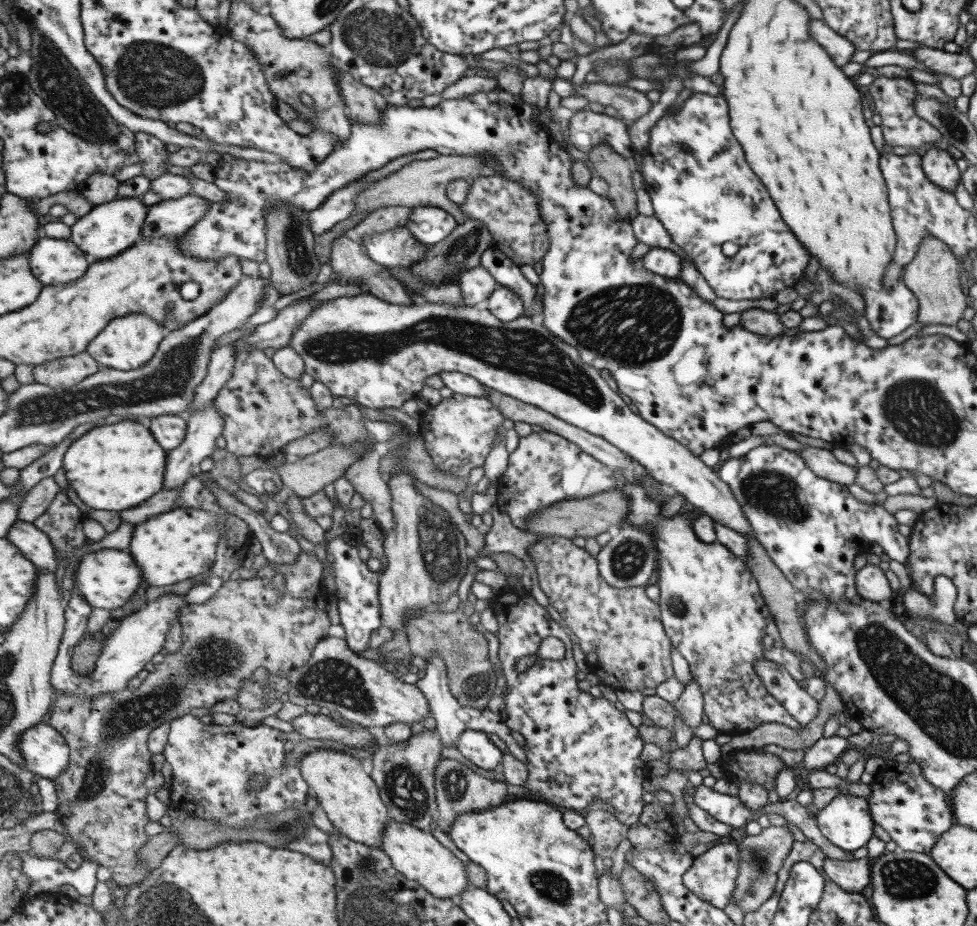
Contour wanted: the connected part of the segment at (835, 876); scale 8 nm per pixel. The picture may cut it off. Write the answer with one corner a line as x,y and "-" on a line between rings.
826,856
822,862
822,870
825,878
847,893
859,893
870,882
870,866
867,865
866,858
848,857
837,860

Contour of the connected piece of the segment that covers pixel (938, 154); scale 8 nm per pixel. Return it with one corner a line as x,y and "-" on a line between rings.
944,146
941,148
929,148
920,157
921,169
927,177
927,181
953,193
955,185
959,182
959,171
957,171
955,160
946,152

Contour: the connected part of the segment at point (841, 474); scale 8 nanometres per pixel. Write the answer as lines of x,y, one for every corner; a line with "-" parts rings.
807,445
797,453
803,459
803,464
815,476
842,484
843,486
854,483
856,472
853,471
853,467
837,461
831,454
831,451

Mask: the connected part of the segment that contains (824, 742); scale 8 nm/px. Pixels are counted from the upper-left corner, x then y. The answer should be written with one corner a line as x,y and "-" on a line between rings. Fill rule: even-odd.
834,735
830,738
819,738
811,747
804,750
802,764
806,771
826,767
838,760
847,746
847,738

